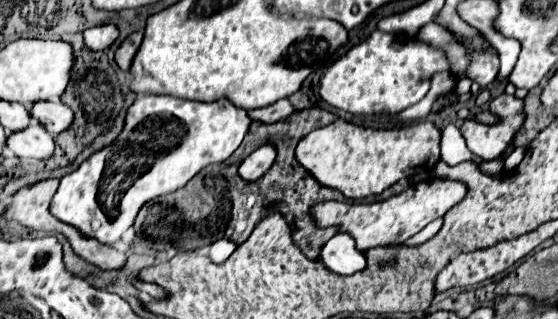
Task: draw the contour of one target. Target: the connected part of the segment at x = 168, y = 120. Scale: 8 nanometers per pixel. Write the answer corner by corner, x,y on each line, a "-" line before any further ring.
138,95
132,107
128,109
126,125
118,141
94,153
76,171
62,177
60,187
50,203
50,213
60,221
76,227
80,233
84,233
84,237
98,239
104,245
114,245
122,237
122,233
132,227
144,203
184,187
206,165
226,161
242,143
250,123
252,119
248,117
248,113
236,107
226,97
212,103
200,103
170,95

